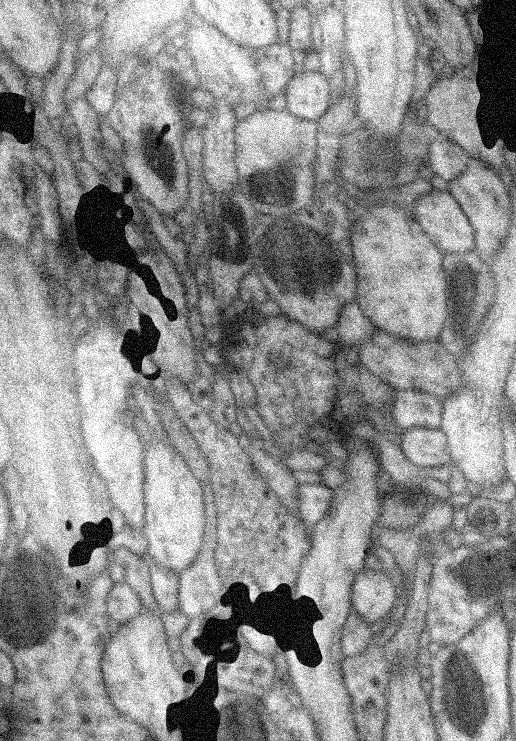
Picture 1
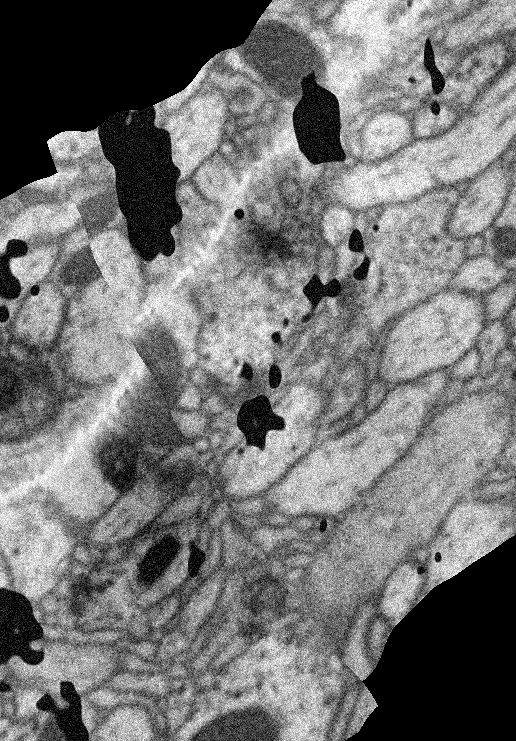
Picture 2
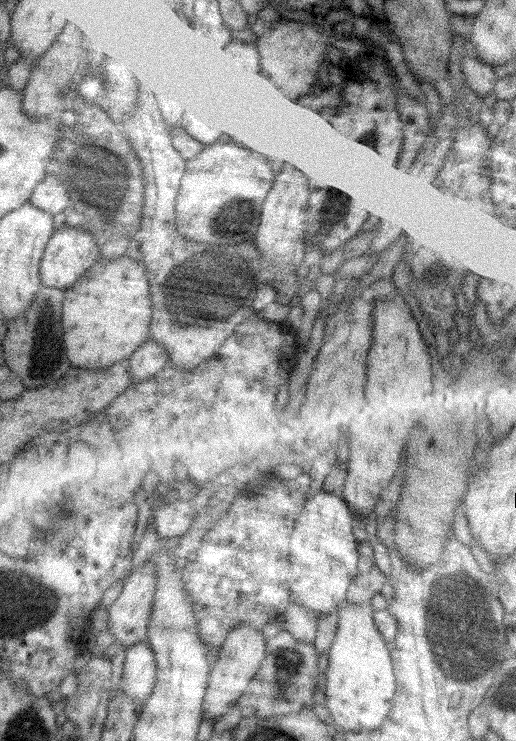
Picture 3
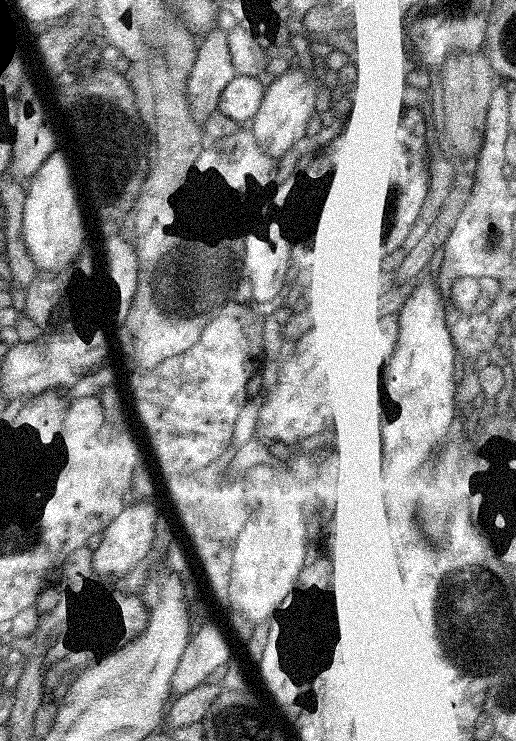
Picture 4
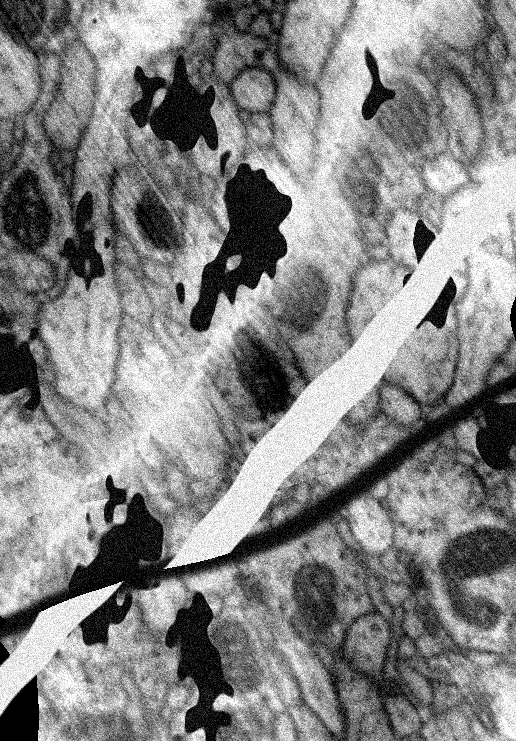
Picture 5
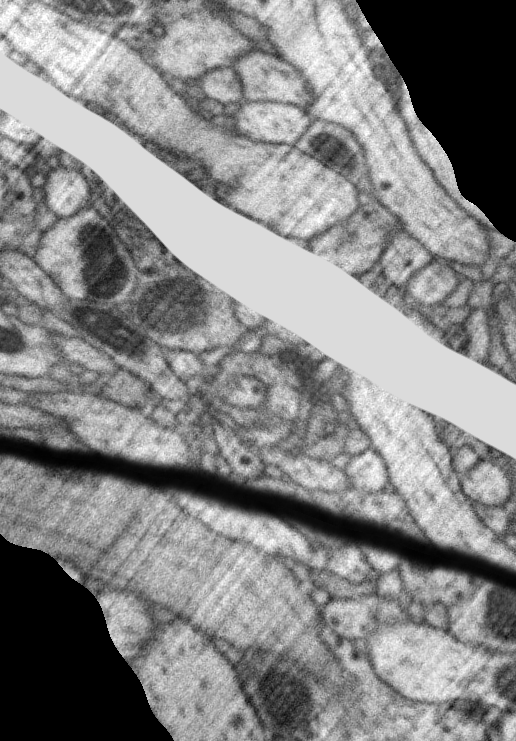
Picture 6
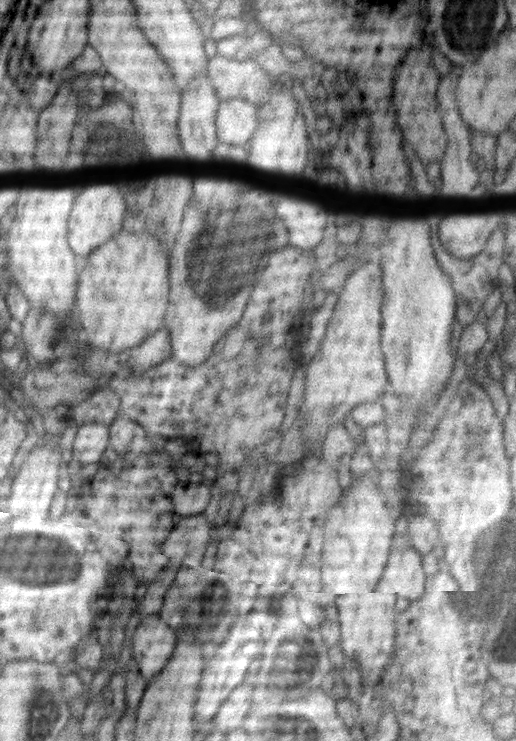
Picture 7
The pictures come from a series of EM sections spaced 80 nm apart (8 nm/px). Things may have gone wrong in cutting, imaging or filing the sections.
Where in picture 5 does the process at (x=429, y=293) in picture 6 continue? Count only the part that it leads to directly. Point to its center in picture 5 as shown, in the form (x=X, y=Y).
(x=470, y=438)

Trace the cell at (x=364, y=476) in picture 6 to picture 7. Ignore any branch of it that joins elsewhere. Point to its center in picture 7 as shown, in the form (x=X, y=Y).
(x=190, y=498)

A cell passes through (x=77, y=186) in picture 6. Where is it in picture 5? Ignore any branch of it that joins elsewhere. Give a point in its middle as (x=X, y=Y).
(x=256, y=89)

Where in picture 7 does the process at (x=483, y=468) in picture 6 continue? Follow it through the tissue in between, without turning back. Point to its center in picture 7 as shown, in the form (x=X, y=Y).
(x=182, y=554)

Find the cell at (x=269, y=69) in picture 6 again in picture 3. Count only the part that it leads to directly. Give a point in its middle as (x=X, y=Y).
(x=19, y=239)

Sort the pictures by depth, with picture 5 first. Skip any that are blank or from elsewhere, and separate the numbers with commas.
5, 7, 4, 3, 2, 1, 6

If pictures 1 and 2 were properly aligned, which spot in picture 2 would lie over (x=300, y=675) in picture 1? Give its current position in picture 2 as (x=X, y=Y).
(x=493, y=147)

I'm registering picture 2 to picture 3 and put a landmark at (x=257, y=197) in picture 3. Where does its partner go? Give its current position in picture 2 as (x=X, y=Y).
(x=115, y=486)

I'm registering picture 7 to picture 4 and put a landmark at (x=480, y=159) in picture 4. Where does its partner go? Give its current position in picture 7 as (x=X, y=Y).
(x=442, y=154)

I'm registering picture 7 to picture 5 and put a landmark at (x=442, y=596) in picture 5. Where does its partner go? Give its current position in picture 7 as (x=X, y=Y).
(x=83, y=607)

